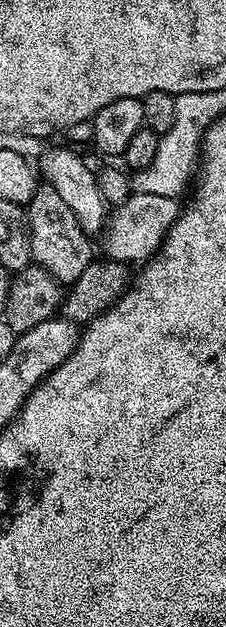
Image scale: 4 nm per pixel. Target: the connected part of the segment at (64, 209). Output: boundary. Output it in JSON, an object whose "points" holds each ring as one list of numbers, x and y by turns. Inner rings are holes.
{"points":[[37,186,34,197,26,204,28,231,32,235,32,258,35,266,46,269,61,285,71,285,78,281,94,260,93,240,78,225,78,217,70,213,66,201,62,201,53,187]]}

